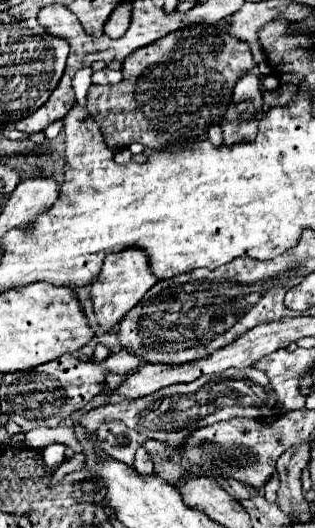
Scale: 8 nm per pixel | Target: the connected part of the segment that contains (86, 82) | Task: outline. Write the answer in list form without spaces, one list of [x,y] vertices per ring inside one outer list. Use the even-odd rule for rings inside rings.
[[[87,67],[87,69],[77,71],[75,77],[73,77],[73,89],[75,89],[75,95],[77,95],[77,103],[81,107],[85,107],[85,95],[87,95],[87,89],[91,87],[91,75],[93,75],[93,69]]]

